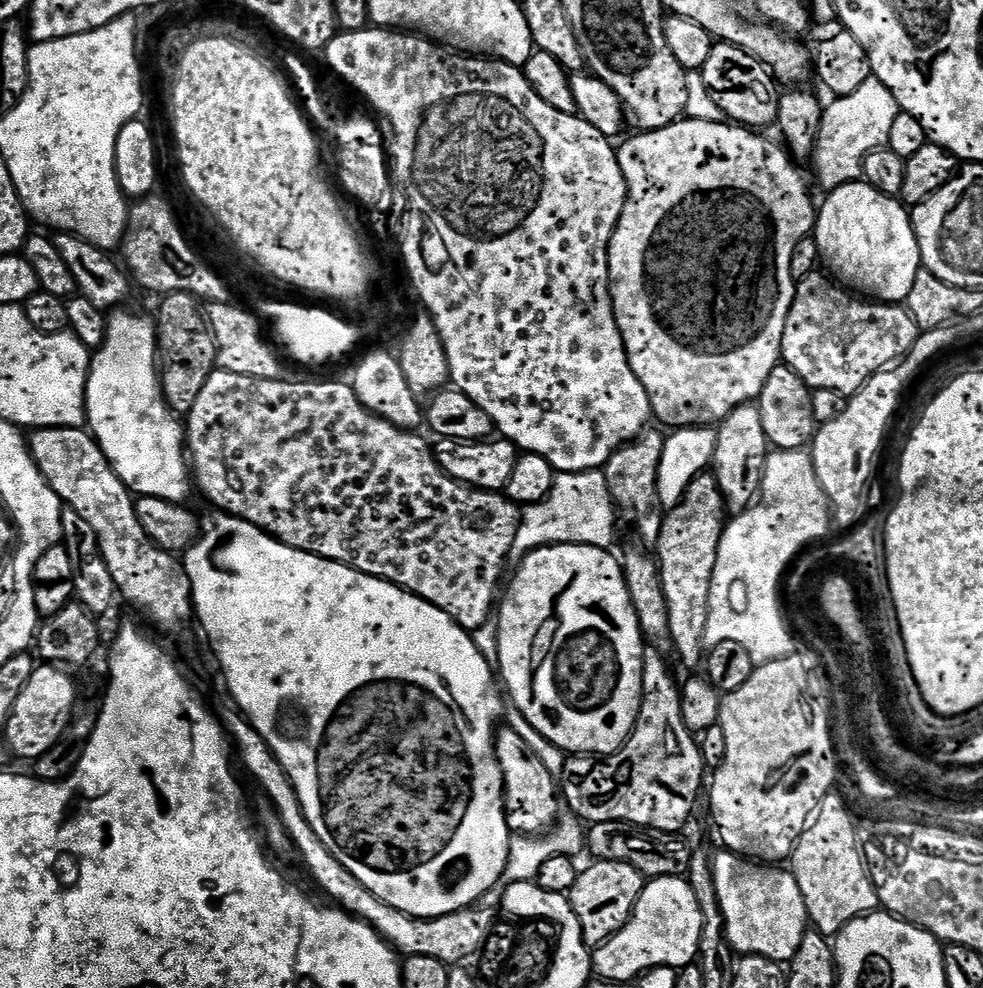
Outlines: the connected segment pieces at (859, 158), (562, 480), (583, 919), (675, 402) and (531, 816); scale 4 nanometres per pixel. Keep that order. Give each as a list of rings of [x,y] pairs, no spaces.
[[[872,76],[854,94],[837,96],[825,107],[816,143],[816,176],[824,190],[855,184],[864,175],[864,160],[875,148],[887,145],[900,104],[877,76]]]
[[[603,471],[557,472],[554,486],[545,500],[523,505],[512,556],[523,558],[536,548],[549,548],[552,544],[611,549],[616,536],[616,515],[618,509],[612,501],[610,486],[606,486]]]
[[[596,860],[585,872],[583,869],[577,875],[574,886],[566,895],[572,903],[574,914],[578,914],[582,938],[589,949],[595,950],[599,944],[604,944],[614,934],[618,934],[618,930],[622,930],[638,902],[638,894],[642,894],[645,883],[646,877],[626,862]]]
[[[681,118],[677,120],[676,123],[666,126],[665,128],[659,128],[653,132],[640,130],[635,134],[637,136],[630,137],[624,145],[619,145],[616,154],[622,174],[628,183],[628,201],[624,204],[622,218],[610,238],[610,250],[608,251],[608,289],[612,295],[614,318],[618,322],[618,330],[622,334],[622,342],[626,346],[630,370],[634,370],[638,382],[642,382],[642,386],[650,398],[653,417],[655,417],[657,421],[660,419],[661,422],[665,424],[663,427],[668,430],[716,426],[719,425],[720,421],[725,420],[738,406],[753,403],[753,401],[762,394],[762,386],[766,386],[766,378],[770,378],[770,370],[774,370],[776,365],[781,363],[782,357],[780,351],[782,350],[782,334],[786,330],[786,318],[790,314],[790,306],[796,300],[796,286],[798,283],[797,280],[792,277],[790,258],[794,258],[794,246],[798,246],[798,242],[802,242],[804,236],[813,235],[816,227],[816,217],[818,215],[818,204],[817,201],[812,201],[812,196],[808,193],[808,184],[804,181],[803,174],[796,169],[799,167],[794,163],[791,155],[789,155],[777,141],[769,140],[767,135],[757,134],[755,131],[743,126],[737,126],[731,122],[719,124],[718,122],[702,122],[701,120],[690,120],[687,118]]]
[[[507,726],[501,727],[496,734],[496,757],[502,766],[504,778],[504,813],[508,819],[508,830],[521,836],[539,836],[551,829],[561,815],[562,800],[558,795],[557,777],[526,746],[522,734]]]

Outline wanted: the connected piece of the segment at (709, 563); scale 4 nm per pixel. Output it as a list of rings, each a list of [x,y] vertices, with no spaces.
[[[715,475],[694,478],[678,506],[667,509],[662,534],[654,546],[670,614],[670,642],[676,646],[683,666],[696,670],[706,656],[706,622],[710,618],[710,586],[718,562],[718,546],[726,527],[724,495]]]

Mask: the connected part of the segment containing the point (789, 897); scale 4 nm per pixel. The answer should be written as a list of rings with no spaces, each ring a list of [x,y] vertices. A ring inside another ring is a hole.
[[[720,850],[717,856],[711,857],[714,886],[718,890],[718,902],[724,915],[724,929],[728,935],[728,943],[733,953],[745,956],[765,956],[767,960],[790,962],[802,946],[804,933],[809,931],[810,921],[806,902],[802,898],[802,890],[798,890],[798,882],[791,871],[780,866],[765,866],[760,862],[749,862],[735,852]]]

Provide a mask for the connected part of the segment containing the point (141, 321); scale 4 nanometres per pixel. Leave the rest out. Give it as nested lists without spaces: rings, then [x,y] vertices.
[[[116,310],[108,316],[108,333],[104,345],[95,349],[88,370],[88,385],[84,395],[86,424],[96,443],[106,454],[108,465],[137,497],[153,496],[163,500],[187,501],[190,488],[190,457],[186,451],[186,428],[180,424],[160,386],[158,367],[158,337],[153,317],[135,316],[132,312]]]

